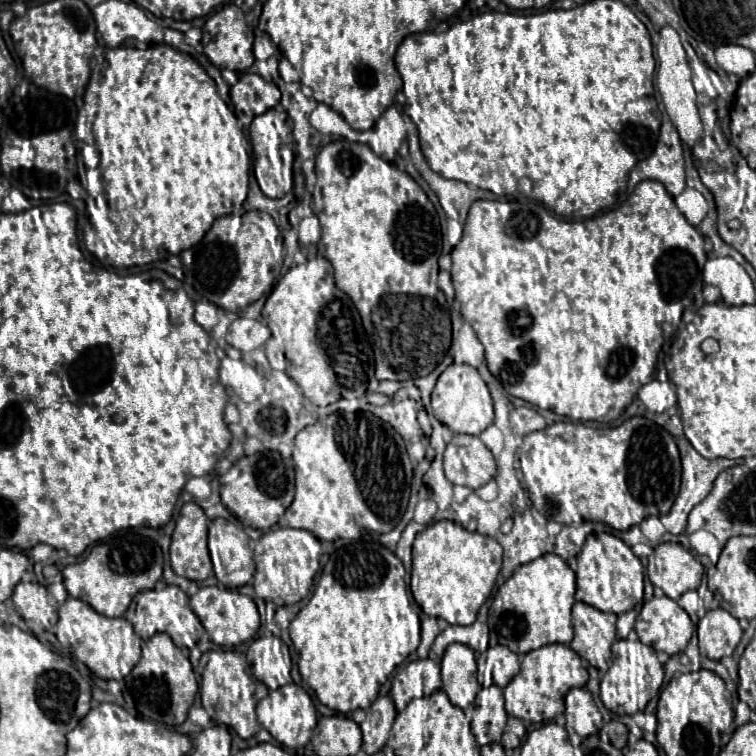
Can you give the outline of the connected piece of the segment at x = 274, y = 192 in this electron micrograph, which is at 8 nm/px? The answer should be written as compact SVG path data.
M269 109L249 126L249 140L252 146L252 165L257 183L263 194L269 198L282 198L293 188L292 129L285 112Z

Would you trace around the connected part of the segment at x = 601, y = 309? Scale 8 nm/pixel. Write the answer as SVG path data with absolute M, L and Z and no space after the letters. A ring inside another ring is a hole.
M657 180L639 182L635 192L619 208L609 210L599 216L593 216L593 218L587 218L587 220L581 220L581 222L559 220L553 214L549 214L549 210L543 204L529 200L529 198L517 198L517 200L507 200L507 202L477 200L469 210L463 238L451 252L451 260L453 260L451 280L455 286L455 298L461 304L461 316L465 318L461 320L469 322L473 326L473 330L477 332L481 344L485 346L485 358L487 358L487 366L489 366L491 374L503 384L503 388L511 396L531 402L543 410L553 410L555 414L569 416L571 420L611 422L623 414L623 410L635 398L637 390L643 384L653 380L657 352L659 352L661 344L664 344L663 337L665 342L674 335L680 326L683 315L681 304L693 302L695 294L687 294L687 292L701 288L701 272L703 272L703 264L707 260L703 244L705 244L703 234L687 222L687 218L677 210L673 196Z

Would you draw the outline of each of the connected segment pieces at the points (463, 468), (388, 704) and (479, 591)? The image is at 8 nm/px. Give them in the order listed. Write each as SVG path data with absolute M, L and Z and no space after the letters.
M453 434L443 464L449 482L471 490L487 484L497 472L491 450L479 440L479 436L469 434Z
M379 696L367 710L365 710L367 718L361 724L361 732L363 732L363 750L365 754L375 754L377 750L381 750L391 734L391 726L393 720L397 716L395 704L389 696Z
M439 520L421 530L413 542L413 570L411 570L411 592L421 610L435 618L445 618L449 624L473 624L477 610L483 606L493 590L497 574L501 570L503 548L495 538L479 532L469 532L451 520Z

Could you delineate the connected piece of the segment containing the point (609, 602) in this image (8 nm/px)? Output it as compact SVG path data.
M607 532L587 536L577 560L575 598L601 612L613 614L623 614L643 602L643 566L621 538Z

